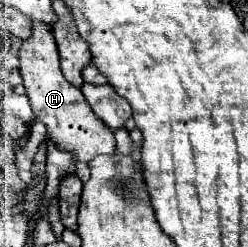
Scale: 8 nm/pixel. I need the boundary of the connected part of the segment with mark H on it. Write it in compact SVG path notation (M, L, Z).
M33 21L31 37L25 39L19 49L19 63L23 85L37 119L45 123L51 141L55 141L61 149L67 149L75 155L77 177L81 181L87 181L89 177L87 161L93 159L97 153L115 153L115 139L113 133L105 127L105 123L93 115L81 89L77 89L63 77L55 37L51 29L41 21Z

